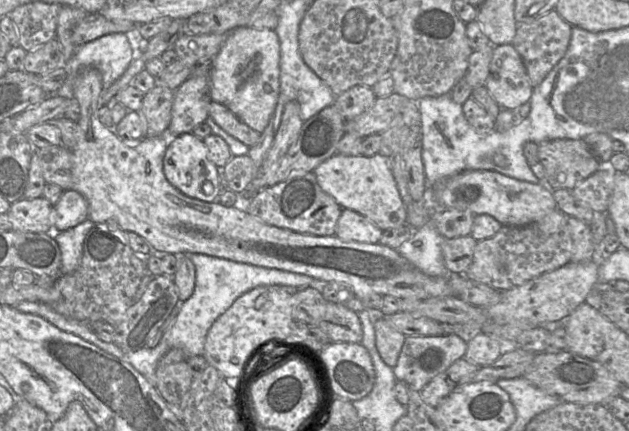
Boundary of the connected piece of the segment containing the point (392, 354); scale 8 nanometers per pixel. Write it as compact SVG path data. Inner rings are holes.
M380 309L370 311L375 317L376 348L382 360L393 368L397 364L406 336L388 323L386 317L380 314Z

